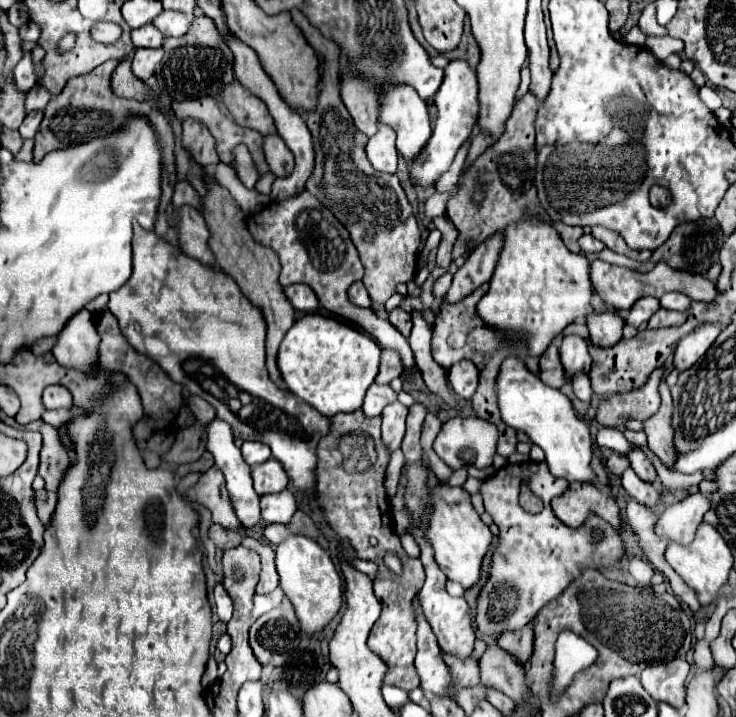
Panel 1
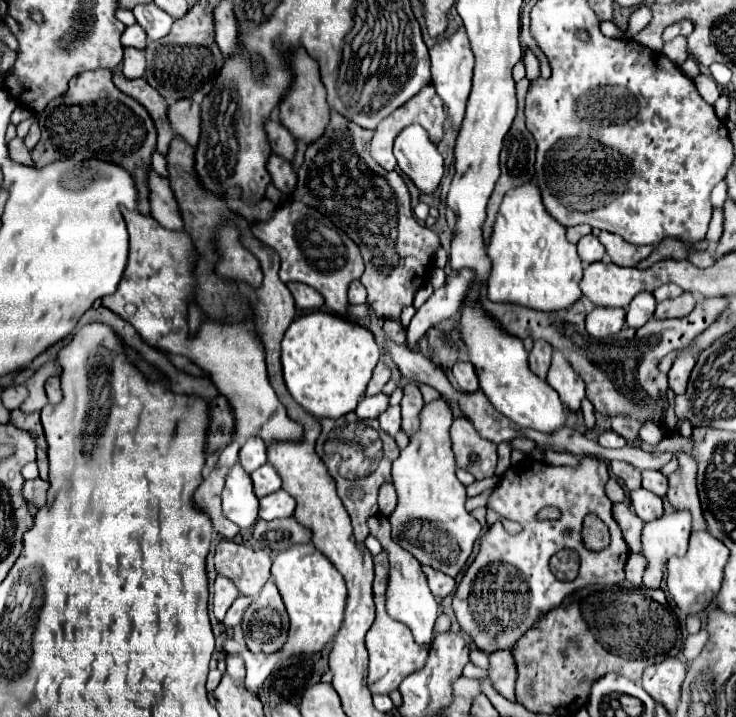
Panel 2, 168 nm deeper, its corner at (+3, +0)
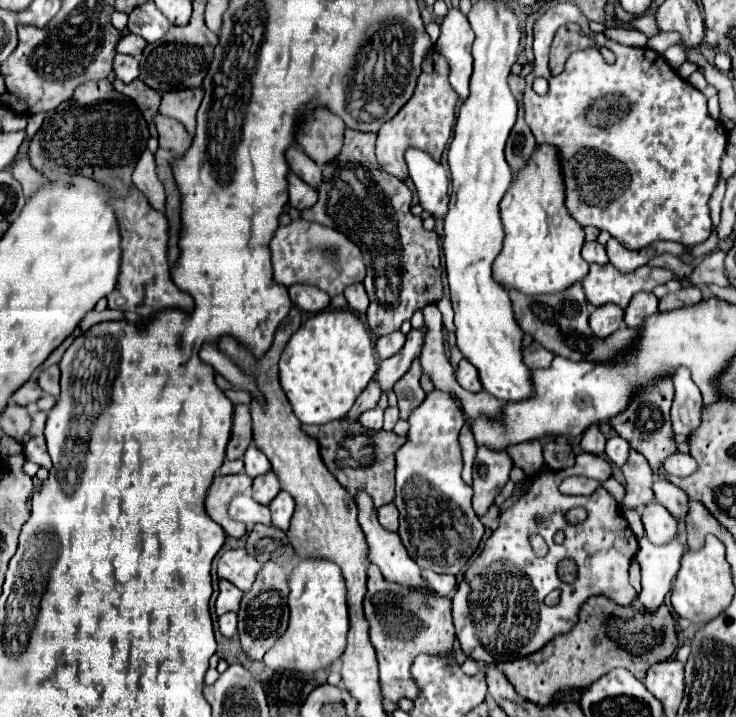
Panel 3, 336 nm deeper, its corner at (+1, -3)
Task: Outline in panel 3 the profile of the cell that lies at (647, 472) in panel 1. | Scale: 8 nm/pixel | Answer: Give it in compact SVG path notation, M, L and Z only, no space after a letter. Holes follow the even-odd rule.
M658 476L652 484L654 498L660 502L674 518L684 518L684 512L688 512L688 496L674 484L670 484L664 476Z

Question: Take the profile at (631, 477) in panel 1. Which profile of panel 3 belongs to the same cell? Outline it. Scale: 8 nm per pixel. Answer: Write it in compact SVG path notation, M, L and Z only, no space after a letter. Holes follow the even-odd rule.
M654 500L644 506L642 524L646 528L648 540L652 540L654 544L664 544L664 540L670 540L676 534L674 516Z

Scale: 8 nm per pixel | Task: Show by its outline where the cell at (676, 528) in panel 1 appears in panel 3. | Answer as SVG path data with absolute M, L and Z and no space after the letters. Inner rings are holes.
M646 536L638 538L636 560L642 568L642 592L638 600L648 608L658 608L664 596L670 592L672 580L680 570L680 558L684 554L684 544L674 536L668 544L654 546Z

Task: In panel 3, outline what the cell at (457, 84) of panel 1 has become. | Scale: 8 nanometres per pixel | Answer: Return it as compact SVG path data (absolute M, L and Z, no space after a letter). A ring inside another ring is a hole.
M452 8L440 24L440 38L436 40L434 48L440 56L444 56L450 64L450 84L460 100L466 100L470 90L470 76L472 76L472 48L474 36L466 16Z

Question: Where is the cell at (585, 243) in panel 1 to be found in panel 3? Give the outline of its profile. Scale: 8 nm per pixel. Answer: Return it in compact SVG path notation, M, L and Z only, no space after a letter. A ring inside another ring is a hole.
M586 242L584 248L582 248L582 258L588 262L588 264L606 264L608 262L608 254L606 254L606 248L600 244L600 242Z

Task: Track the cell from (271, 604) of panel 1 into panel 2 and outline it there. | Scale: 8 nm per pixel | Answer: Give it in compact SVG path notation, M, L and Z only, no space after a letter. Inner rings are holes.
M238 597L234 603L232 603L232 607L228 609L228 613L226 613L226 617L224 617L224 625L226 627L236 627L240 621L242 621L242 615L244 615L244 611L246 611L246 607L250 605L250 599L248 597Z

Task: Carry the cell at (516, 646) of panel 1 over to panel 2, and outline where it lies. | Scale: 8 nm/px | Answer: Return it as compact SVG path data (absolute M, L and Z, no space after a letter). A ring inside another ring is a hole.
M502 649L490 653L488 675L492 679L492 687L506 697L508 701L516 701L514 683L516 683L516 665L512 659L512 649Z

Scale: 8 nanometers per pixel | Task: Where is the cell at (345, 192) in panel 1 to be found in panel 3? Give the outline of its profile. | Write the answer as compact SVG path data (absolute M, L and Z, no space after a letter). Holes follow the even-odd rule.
M346 128L340 154L334 160L330 160L326 166L322 166L322 184L316 188L318 202L312 208L302 210L300 216L336 228L362 250L366 262L364 288L370 296L370 308L366 312L368 326L374 332L374 336L384 336L388 332L398 330L400 324L404 320L410 320L416 310L422 310L426 304L434 304L442 296L442 280L440 280L442 270L440 270L438 234L424 230L422 218L410 212L412 192L402 180L390 176L380 168L374 156L374 142L376 134Z

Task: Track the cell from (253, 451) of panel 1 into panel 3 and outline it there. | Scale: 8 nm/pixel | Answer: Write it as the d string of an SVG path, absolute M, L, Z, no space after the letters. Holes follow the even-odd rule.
M250 444L250 448L244 454L244 472L248 476L256 478L256 476L260 476L260 474L264 474L268 470L270 470L270 462L264 456L264 452L260 452L254 444Z

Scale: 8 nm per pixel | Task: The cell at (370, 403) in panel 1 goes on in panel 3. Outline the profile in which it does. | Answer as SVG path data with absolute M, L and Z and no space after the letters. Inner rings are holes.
M376 406L376 408L370 408L366 412L360 414L360 424L364 428L370 428L370 430L380 430L382 428L382 416L384 416L384 408Z

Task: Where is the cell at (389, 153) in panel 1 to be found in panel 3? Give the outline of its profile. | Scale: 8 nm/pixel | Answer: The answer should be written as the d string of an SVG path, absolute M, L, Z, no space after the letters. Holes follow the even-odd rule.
M430 50L428 58L422 64L422 76L418 80L414 96L406 102L406 106L388 122L382 124L378 130L376 140L376 158L378 164L390 172L392 176L404 180L408 176L408 168L404 162L404 150L408 146L426 148L436 160L440 160L440 154L444 152L456 118L456 92L452 92L452 86L448 84L448 62L442 56L436 56L434 50Z

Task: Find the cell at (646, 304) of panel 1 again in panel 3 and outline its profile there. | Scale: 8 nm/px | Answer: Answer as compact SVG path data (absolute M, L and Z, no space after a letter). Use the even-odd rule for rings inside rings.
M638 292L632 298L632 304L628 304L624 322L626 326L640 326L644 324L652 314L658 312L658 298L652 292Z

